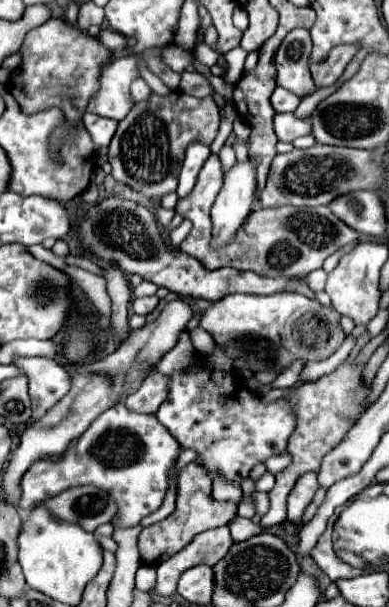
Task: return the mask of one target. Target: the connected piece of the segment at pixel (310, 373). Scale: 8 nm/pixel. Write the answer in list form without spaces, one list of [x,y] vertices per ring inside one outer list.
[[[348,335],[348,337],[344,339],[342,347],[340,347],[332,357],[328,357],[326,361],[320,361],[320,363],[312,363],[312,361],[310,361],[310,363],[306,363],[304,369],[302,369],[302,373],[300,373],[302,383],[318,381],[318,377],[324,377],[326,373],[332,373],[332,369],[338,369],[338,365],[348,359],[348,355],[350,355],[350,351],[354,349],[354,345],[356,345],[356,337]]]

